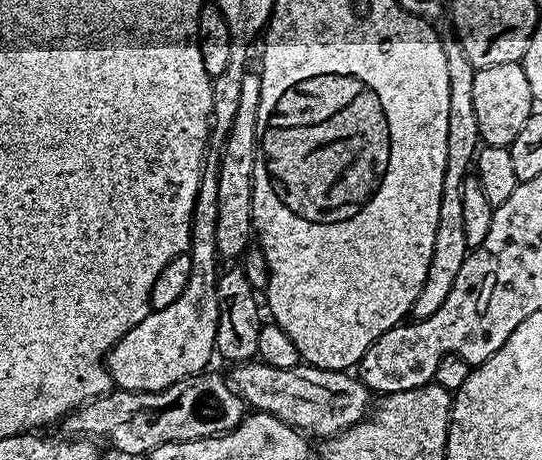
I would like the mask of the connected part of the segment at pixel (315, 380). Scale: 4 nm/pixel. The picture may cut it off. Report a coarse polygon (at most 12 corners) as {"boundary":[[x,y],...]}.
{"boundary":[[254,360],[228,371],[246,407],[313,440],[364,422],[352,373]]}

